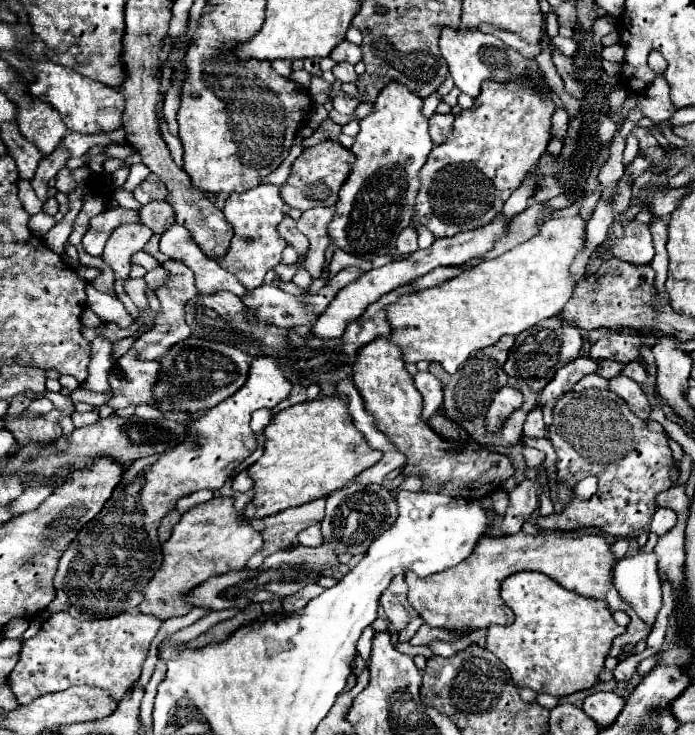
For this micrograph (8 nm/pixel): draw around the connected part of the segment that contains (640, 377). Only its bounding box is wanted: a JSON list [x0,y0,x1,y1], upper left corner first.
[623,361,647,386]

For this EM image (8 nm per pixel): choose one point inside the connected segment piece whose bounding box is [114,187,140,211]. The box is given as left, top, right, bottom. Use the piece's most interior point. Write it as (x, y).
(125, 198)

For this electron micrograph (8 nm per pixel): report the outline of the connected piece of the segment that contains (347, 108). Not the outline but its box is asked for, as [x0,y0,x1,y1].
[332,91,360,115]

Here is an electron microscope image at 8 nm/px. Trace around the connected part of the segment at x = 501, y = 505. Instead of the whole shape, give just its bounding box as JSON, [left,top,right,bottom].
[492,489,510,515]

